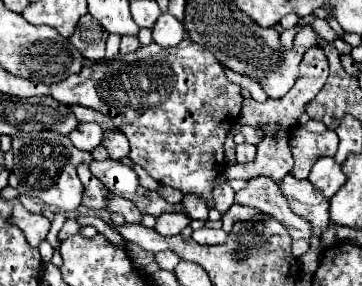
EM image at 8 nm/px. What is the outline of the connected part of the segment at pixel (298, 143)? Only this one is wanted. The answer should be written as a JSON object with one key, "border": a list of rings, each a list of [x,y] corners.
{"border":[[[298,126],[296,130],[292,130],[290,138],[290,150],[294,156],[292,174],[300,180],[308,178],[308,172],[314,166],[314,162],[322,156],[334,156],[336,148],[338,148],[338,136],[334,130],[314,134]]]}

